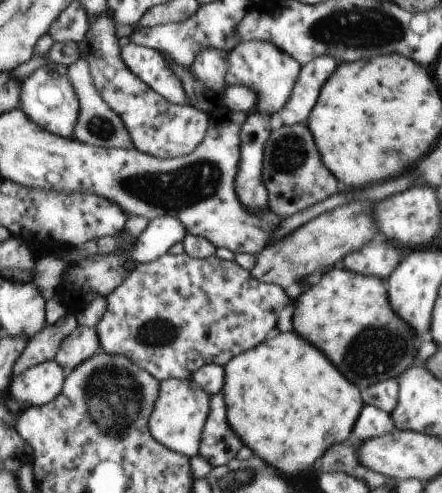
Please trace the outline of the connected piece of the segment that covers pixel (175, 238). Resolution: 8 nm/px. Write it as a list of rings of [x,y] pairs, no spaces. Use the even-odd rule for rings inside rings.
[[[166,215],[153,218],[146,230],[138,236],[134,248],[127,257],[136,263],[149,263],[166,254],[174,244],[182,242],[187,235],[186,228],[178,218]]]

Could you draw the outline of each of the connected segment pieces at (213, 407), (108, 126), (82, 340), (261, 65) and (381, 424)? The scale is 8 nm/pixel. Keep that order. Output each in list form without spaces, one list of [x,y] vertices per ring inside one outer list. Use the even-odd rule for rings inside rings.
[[[222,391],[210,398],[210,414],[206,418],[199,454],[212,467],[225,465],[237,456],[242,448],[242,440],[234,434],[226,420],[226,404]]]
[[[82,56],[68,67],[68,78],[79,98],[79,114],[76,126],[74,126],[73,137],[83,143],[100,148],[128,149],[133,146],[130,134],[122,122],[119,114],[116,114],[102,96],[91,77],[88,62]]]
[[[78,325],[68,338],[62,340],[62,344],[58,348],[58,354],[53,360],[67,375],[93,354],[96,354],[99,349],[100,343],[96,327],[82,328]]]
[[[248,40],[238,43],[228,55],[228,72],[225,81],[230,86],[244,86],[254,90],[256,95],[256,111],[260,114],[270,114],[282,110],[290,98],[290,92],[300,74],[301,64],[288,52],[276,48],[270,42]]]
[[[365,404],[356,419],[350,437],[352,440],[370,440],[390,434],[394,429],[391,413]]]

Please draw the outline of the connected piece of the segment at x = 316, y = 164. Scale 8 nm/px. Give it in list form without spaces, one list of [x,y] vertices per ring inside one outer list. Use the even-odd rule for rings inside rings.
[[[307,124],[282,125],[273,130],[264,147],[262,176],[273,214],[292,216],[338,193],[338,179],[324,166]]]

